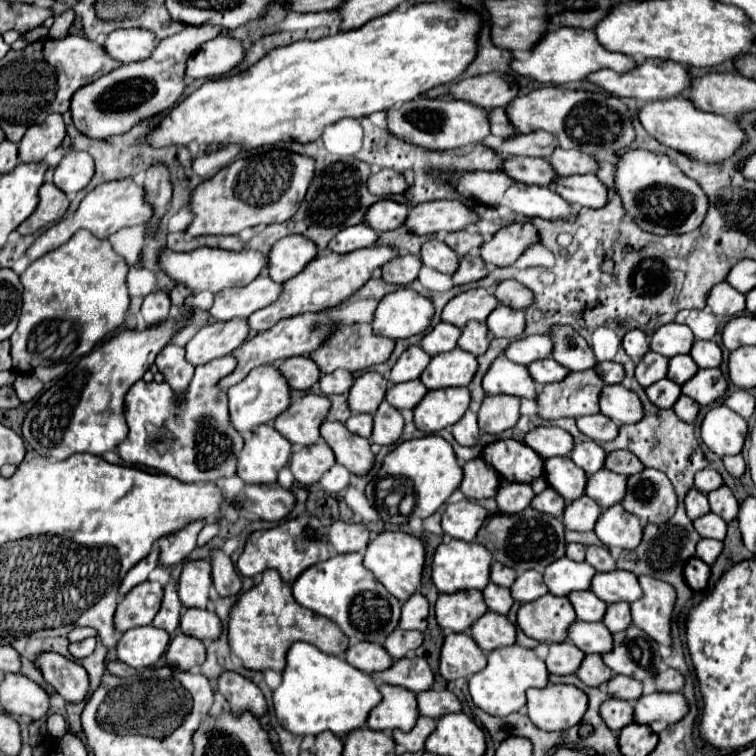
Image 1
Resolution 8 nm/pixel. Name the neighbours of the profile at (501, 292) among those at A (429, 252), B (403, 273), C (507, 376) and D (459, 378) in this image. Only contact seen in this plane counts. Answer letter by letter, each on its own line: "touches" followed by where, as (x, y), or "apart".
A: apart
B: apart
C: apart
D: apart

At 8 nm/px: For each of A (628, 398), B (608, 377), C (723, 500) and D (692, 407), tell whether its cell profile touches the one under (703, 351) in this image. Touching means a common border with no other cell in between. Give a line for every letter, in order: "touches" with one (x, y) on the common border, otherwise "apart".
A: apart
B: apart
C: apart
D: apart

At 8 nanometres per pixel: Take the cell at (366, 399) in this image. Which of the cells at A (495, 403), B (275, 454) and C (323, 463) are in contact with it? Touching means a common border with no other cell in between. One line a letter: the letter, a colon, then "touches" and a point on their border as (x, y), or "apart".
A: apart
B: apart
C: apart

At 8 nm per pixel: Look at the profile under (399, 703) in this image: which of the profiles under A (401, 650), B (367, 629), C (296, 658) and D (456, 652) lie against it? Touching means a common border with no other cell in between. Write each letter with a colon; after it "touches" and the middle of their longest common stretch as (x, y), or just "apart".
A: apart
B: apart
C: touches (376, 704)
D: apart

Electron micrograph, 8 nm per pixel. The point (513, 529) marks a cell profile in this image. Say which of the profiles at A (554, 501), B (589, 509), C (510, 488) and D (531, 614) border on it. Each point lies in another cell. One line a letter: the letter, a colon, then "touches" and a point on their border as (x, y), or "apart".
A: touches (544, 513)
B: touches (562, 523)
C: touches (513, 513)
D: apart

